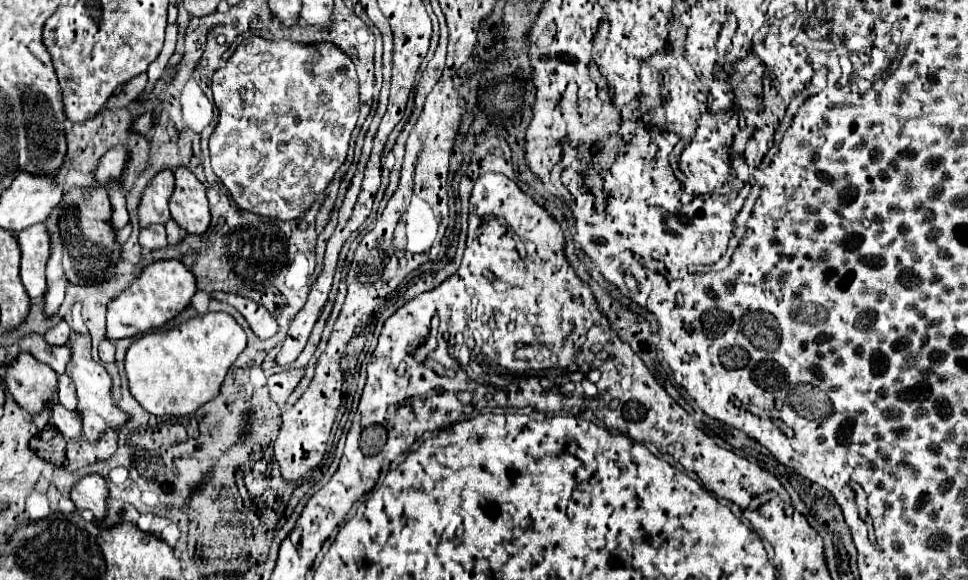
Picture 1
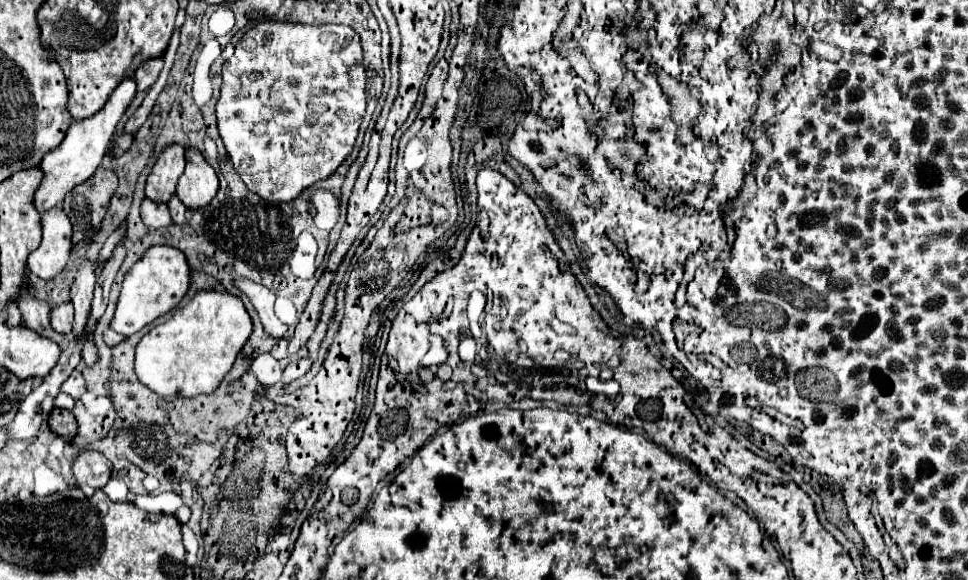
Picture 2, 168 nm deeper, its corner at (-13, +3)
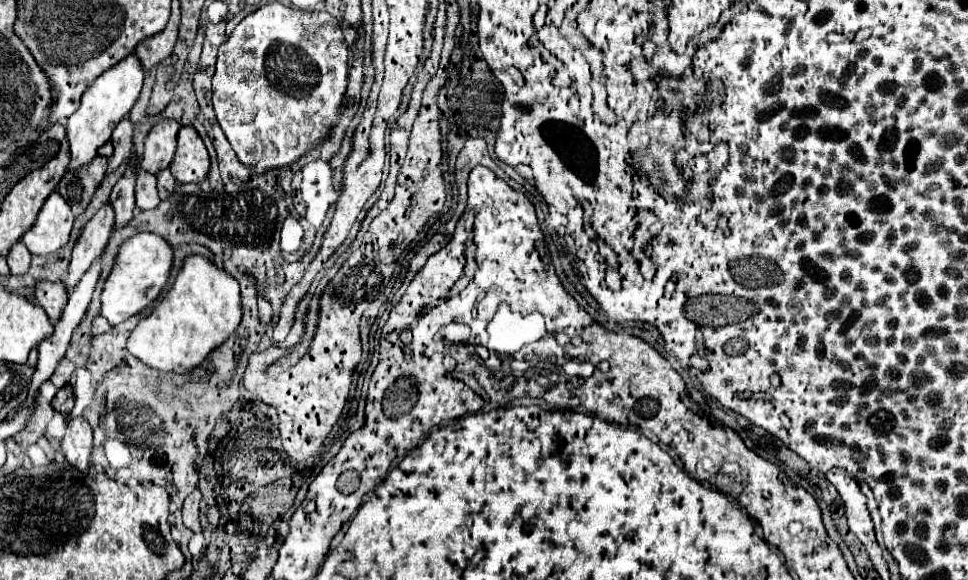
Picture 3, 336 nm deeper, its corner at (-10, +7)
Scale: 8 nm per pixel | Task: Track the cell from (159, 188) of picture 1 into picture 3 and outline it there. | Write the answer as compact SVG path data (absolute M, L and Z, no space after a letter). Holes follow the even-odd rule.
M162 119L158 125L154 125L146 137L146 149L144 159L140 167L144 171L150 171L152 175L158 175L162 169L168 169L174 151L176 151L176 135L180 125L172 119Z

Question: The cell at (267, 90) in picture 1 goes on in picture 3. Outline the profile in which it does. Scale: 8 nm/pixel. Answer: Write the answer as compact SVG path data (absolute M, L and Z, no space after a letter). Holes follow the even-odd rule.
M268 3L264 7L260 7L256 13L250 13L234 31L232 35L222 43L220 51L218 51L218 63L216 63L216 73L212 77L212 103L214 103L214 111L216 111L216 119L226 135L226 139L230 141L238 161L242 165L246 165L254 175L266 175L268 171L274 169L284 169L292 163L296 163L300 157L308 155L310 151L314 151L316 147L320 147L330 131L340 123L340 115L344 109L344 99L346 99L346 87L348 87L348 47L342 35L342 29L338 25L338 21L330 15L330 13L320 13L320 11L300 11L294 7L284 7L282 3Z

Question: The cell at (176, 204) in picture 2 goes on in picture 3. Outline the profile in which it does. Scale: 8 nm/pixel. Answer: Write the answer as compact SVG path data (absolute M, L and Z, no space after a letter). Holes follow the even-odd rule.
M166 169L166 171L160 171L158 173L158 191L160 191L160 199L170 199L170 195L174 193L174 187L176 187L176 181L172 177L172 173Z

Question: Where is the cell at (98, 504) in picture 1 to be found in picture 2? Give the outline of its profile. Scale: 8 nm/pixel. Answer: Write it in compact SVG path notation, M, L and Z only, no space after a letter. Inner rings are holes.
M83 449L73 461L73 475L77 487L89 497L111 479L111 463L103 453Z

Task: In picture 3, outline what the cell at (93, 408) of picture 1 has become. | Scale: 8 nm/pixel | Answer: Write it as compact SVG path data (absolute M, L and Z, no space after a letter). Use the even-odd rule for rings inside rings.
M104 205L86 223L78 243L72 249L72 261L70 261L68 271L66 271L64 285L68 291L74 291L74 287L78 285L80 277L88 271L92 261L96 261L102 255L102 251L108 243L108 237L112 233L112 223L114 223L114 211L110 205Z

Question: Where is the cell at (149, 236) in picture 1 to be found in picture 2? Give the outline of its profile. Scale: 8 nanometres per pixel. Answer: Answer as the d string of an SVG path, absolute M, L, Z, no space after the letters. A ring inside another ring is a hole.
M143 199L141 203L141 219L149 229L159 229L167 227L171 223L171 215L165 203L155 203L151 199Z

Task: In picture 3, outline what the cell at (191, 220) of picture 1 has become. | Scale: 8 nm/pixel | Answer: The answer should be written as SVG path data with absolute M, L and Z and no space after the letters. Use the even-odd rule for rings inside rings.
M182 127L178 133L178 149L170 171L178 183L202 183L202 179L206 179L210 171L210 157L192 127Z

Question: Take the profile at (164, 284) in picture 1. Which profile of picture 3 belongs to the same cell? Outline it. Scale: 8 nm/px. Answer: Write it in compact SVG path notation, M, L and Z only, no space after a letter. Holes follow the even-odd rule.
M138 233L120 247L120 255L112 273L108 275L102 291L102 311L100 315L108 319L110 325L118 325L128 317L144 311L158 295L164 291L174 265L174 249L154 233Z

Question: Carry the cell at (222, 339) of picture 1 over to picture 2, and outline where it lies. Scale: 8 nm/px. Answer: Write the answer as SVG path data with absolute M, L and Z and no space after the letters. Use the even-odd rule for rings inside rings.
M203 289L197 291L195 297L185 305L179 307L169 319L163 323L151 327L143 339L137 345L135 351L135 373L139 381L147 387L151 387L159 397L171 397L175 393L181 393L185 397L201 395L201 393L211 393L217 389L225 373L231 369L237 353L249 339L253 329L251 317L243 305L243 301L237 295L225 293L225 291L215 291L215 289Z

